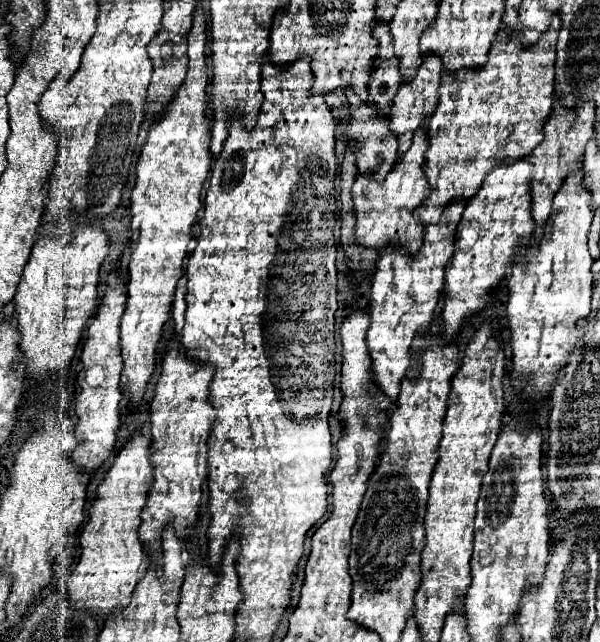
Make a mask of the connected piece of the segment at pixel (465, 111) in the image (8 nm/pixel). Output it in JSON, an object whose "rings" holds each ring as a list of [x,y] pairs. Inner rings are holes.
{"rings":[[[552,17],[552,29],[546,31],[546,35],[542,35],[542,39],[540,39],[534,47],[528,47],[528,49],[522,47],[522,43],[520,43],[520,35],[498,37],[496,43],[494,43],[494,47],[490,49],[488,63],[486,63],[484,67],[480,67],[478,73],[468,73],[468,69],[462,69],[462,71],[458,71],[456,75],[448,75],[448,73],[444,73],[442,83],[440,83],[440,91],[438,91],[438,93],[440,93],[440,101],[438,101],[438,107],[436,107],[432,119],[428,121],[428,139],[430,139],[430,145],[428,145],[426,155],[424,155],[424,173],[426,173],[428,185],[430,185],[430,197],[426,199],[426,203],[422,203],[422,207],[414,209],[414,217],[416,217],[418,223],[422,223],[424,227],[438,223],[442,211],[444,211],[452,201],[456,201],[456,199],[462,199],[462,201],[472,199],[472,197],[478,193],[478,189],[482,187],[486,175],[488,175],[494,167],[498,167],[498,165],[506,165],[506,163],[516,163],[516,161],[528,157],[528,155],[534,151],[534,147],[544,139],[544,137],[542,137],[542,129],[544,129],[546,121],[548,121],[550,115],[552,115],[552,103],[554,103],[554,63],[556,63],[556,39],[558,39],[560,25],[562,25],[562,23],[560,23],[560,17]]]}

